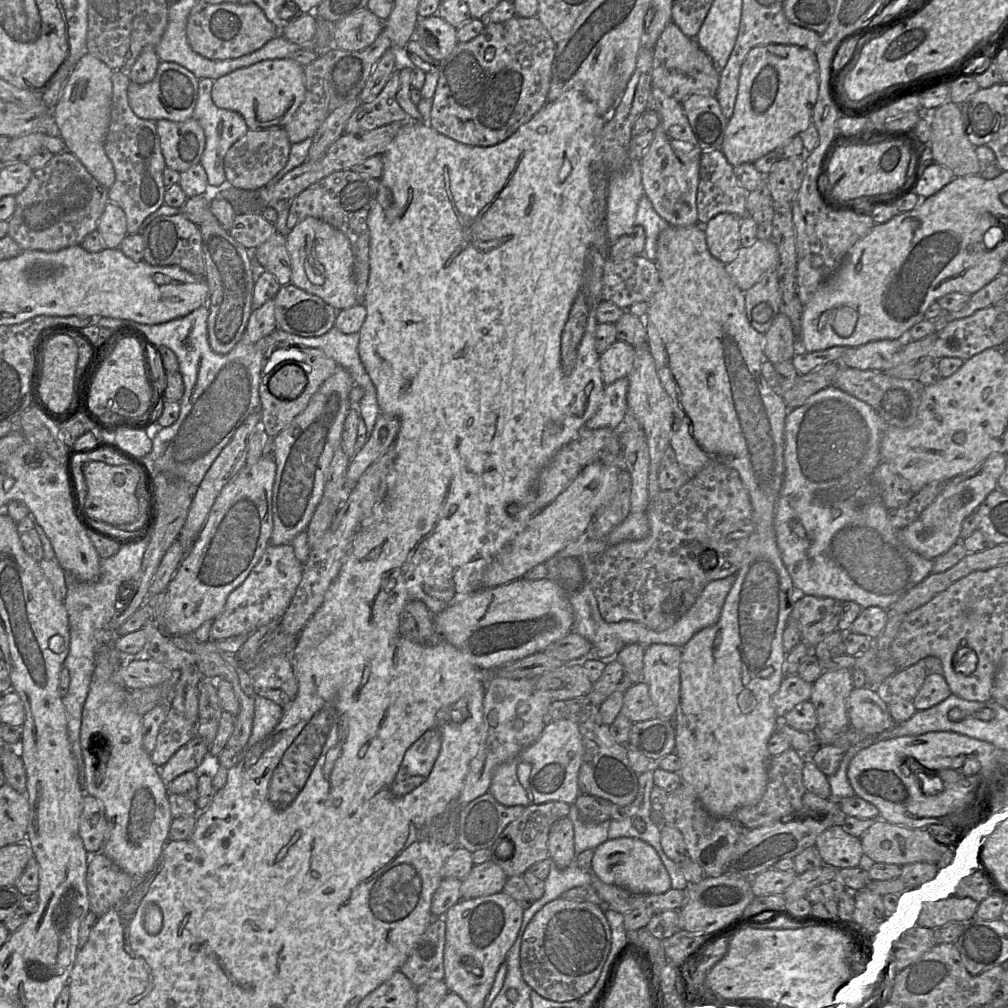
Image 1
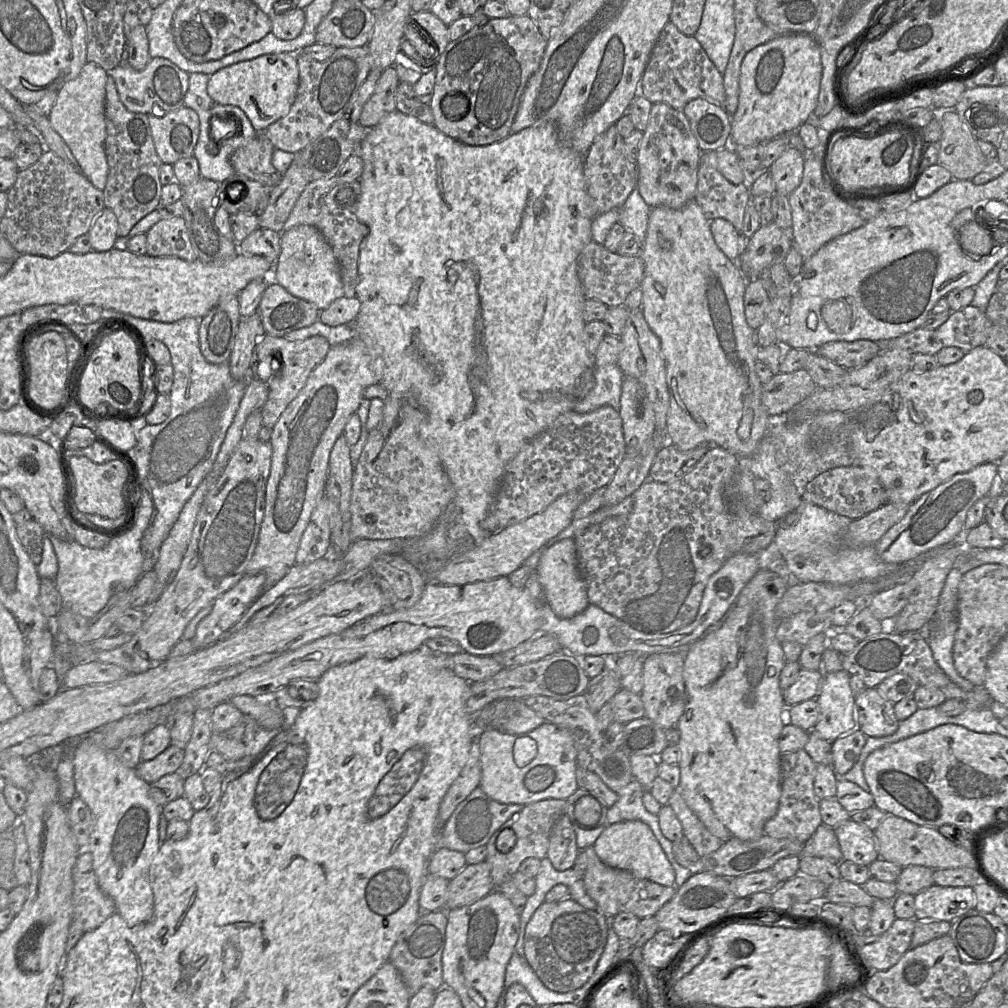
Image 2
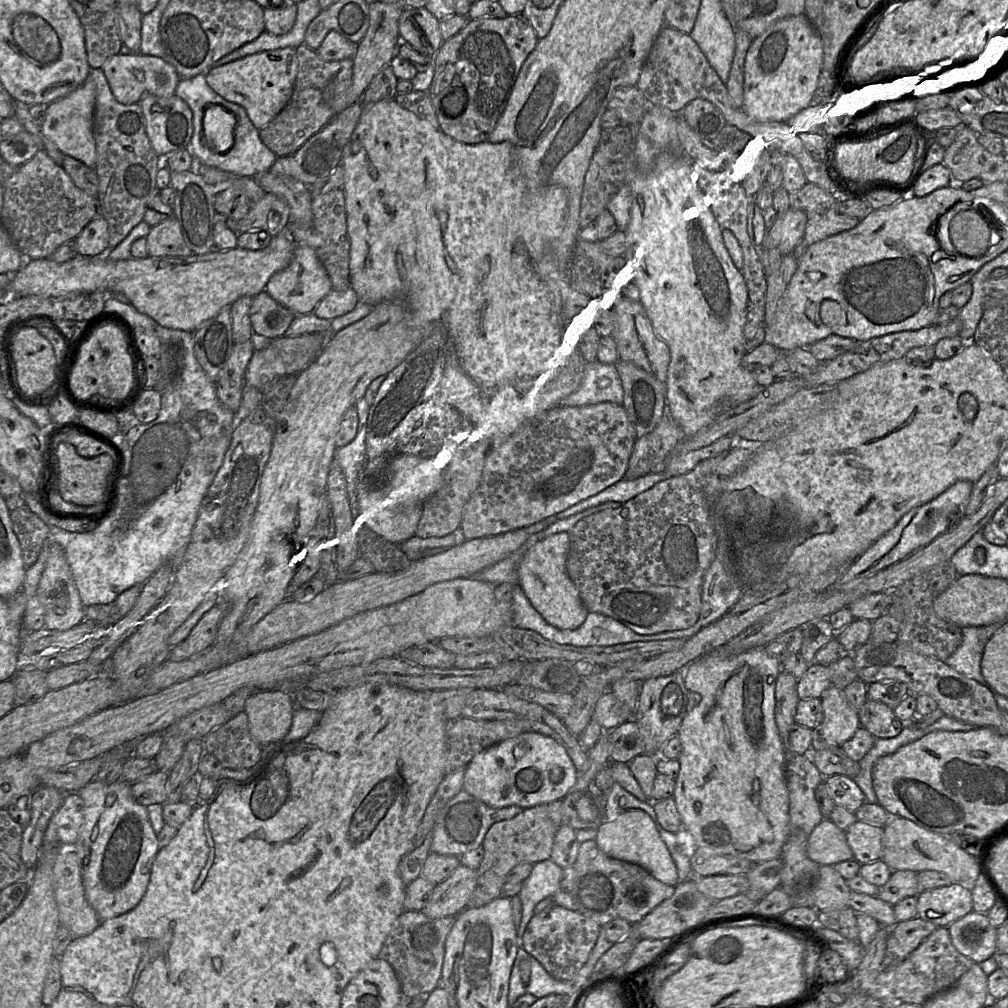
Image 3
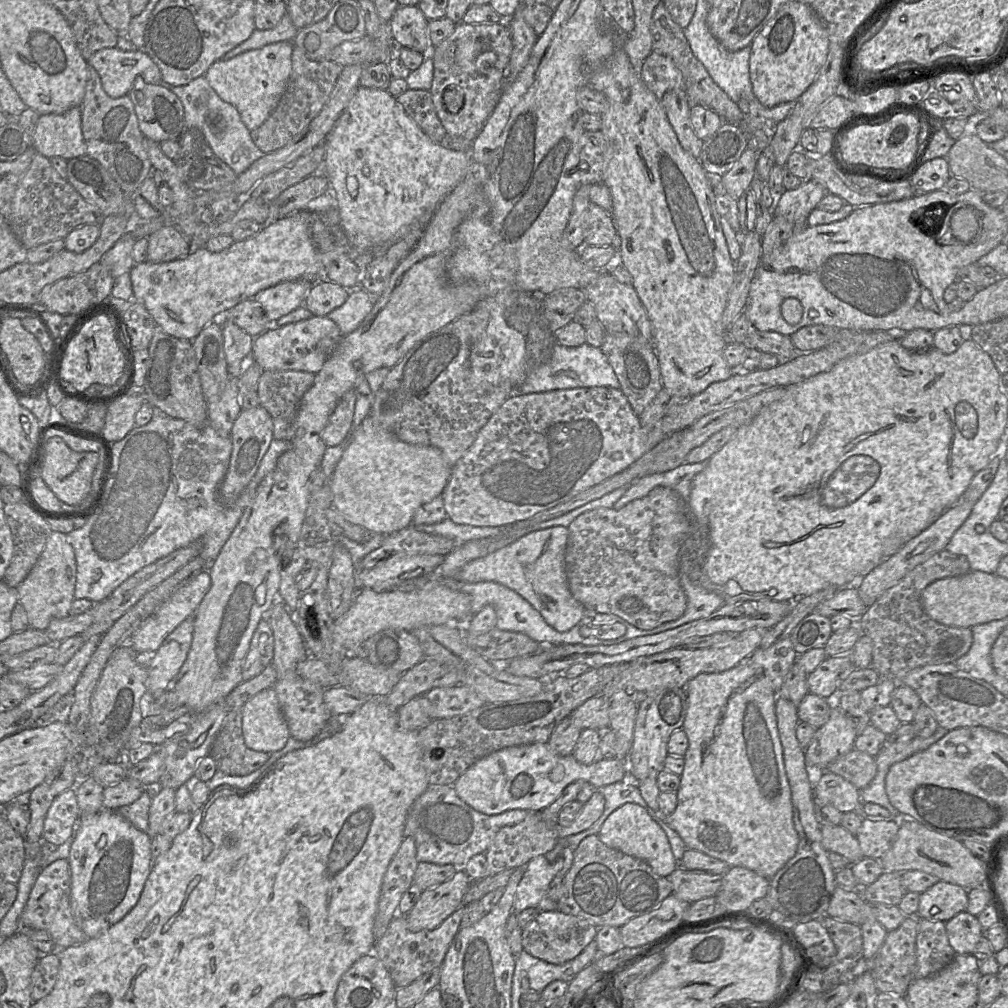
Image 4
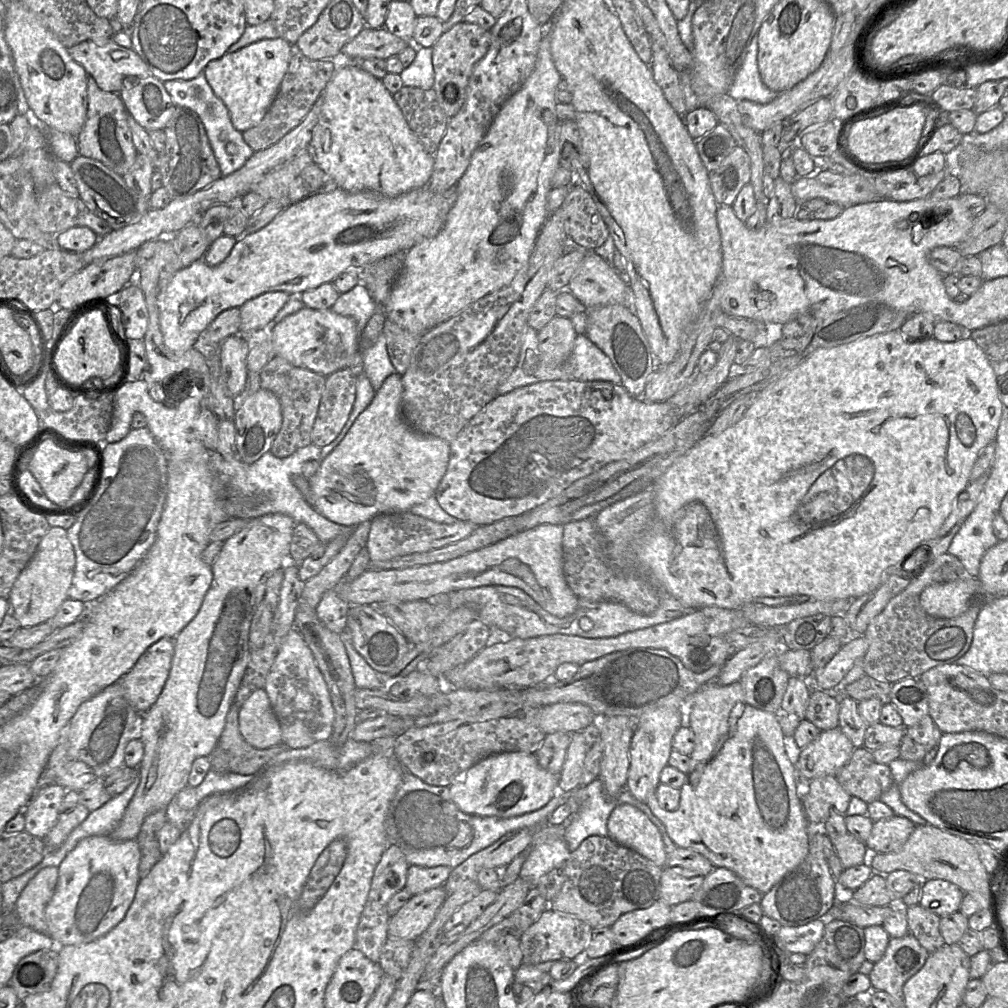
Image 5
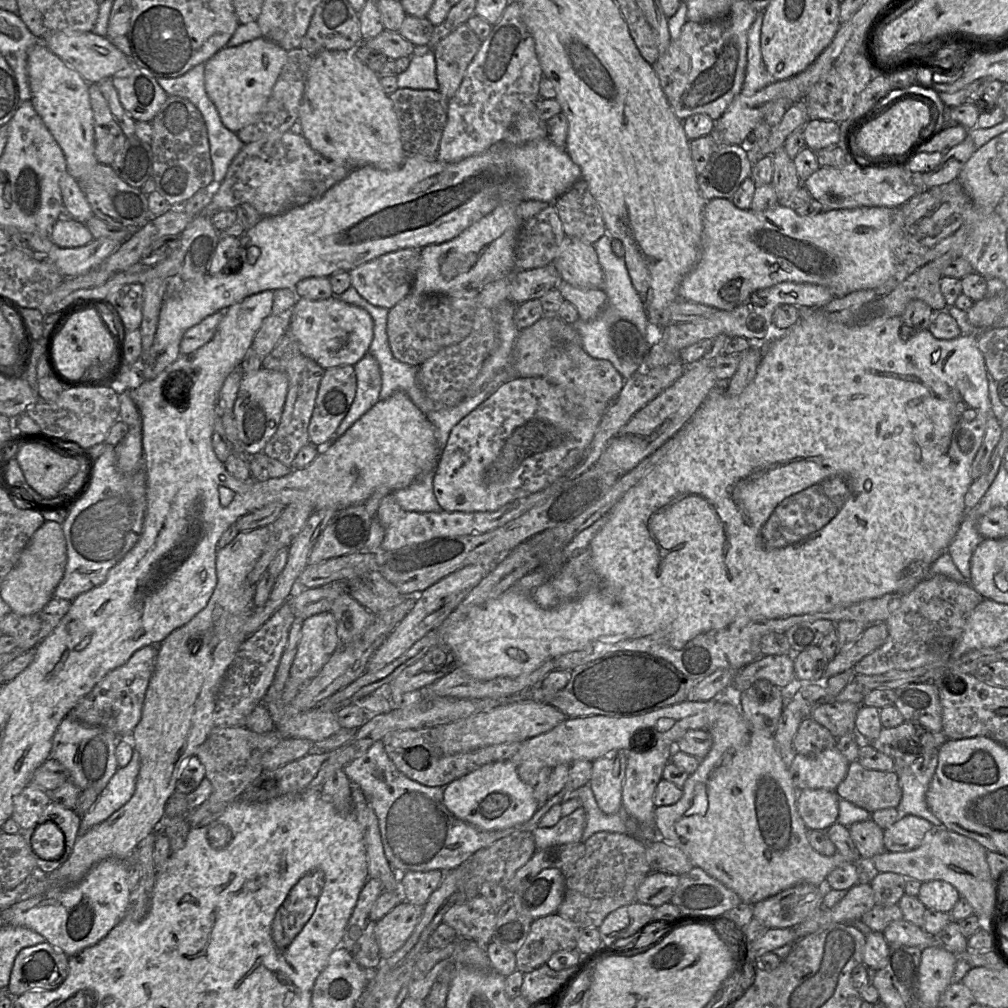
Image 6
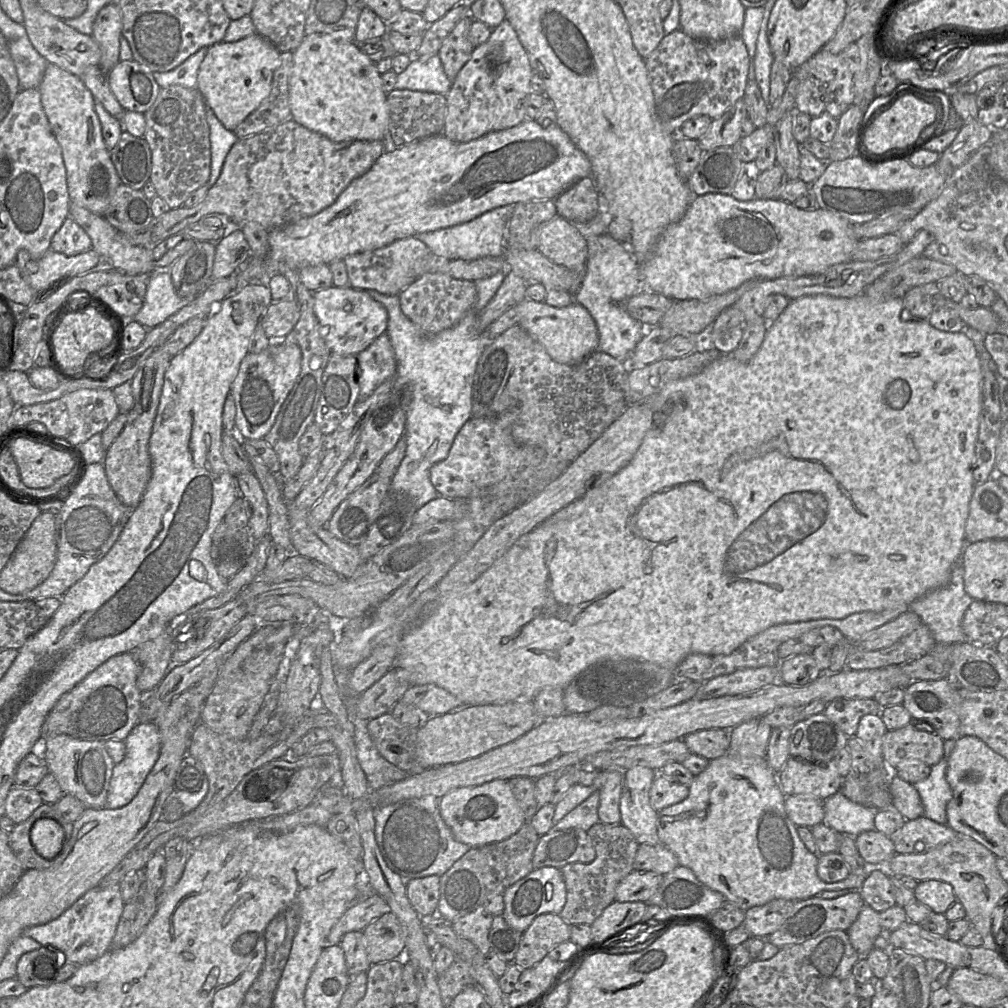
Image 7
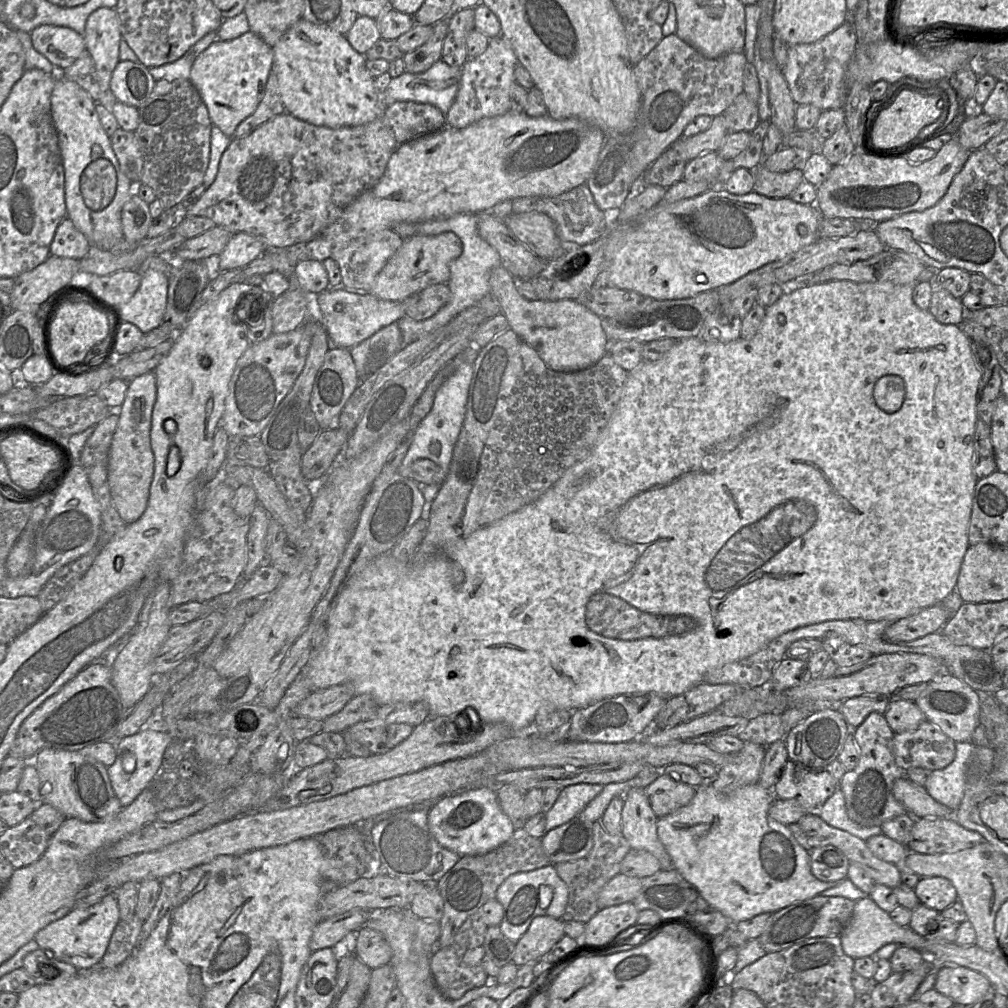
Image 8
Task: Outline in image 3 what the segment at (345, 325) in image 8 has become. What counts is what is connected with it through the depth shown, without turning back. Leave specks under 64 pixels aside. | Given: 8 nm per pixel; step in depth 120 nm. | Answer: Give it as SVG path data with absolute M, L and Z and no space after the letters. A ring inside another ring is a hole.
M310 333L297 337L283 335L273 339L267 347L254 352L246 370L246 386L262 390L285 375L299 374L306 370L316 361L321 350L321 336L327 336L327 334Z

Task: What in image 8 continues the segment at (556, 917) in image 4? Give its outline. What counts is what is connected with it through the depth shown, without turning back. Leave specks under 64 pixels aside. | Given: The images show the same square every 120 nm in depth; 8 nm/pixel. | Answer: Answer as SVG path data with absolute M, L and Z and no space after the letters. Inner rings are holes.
M536 916L515 944L512 962L522 966L547 956L552 947L565 935L561 918Z

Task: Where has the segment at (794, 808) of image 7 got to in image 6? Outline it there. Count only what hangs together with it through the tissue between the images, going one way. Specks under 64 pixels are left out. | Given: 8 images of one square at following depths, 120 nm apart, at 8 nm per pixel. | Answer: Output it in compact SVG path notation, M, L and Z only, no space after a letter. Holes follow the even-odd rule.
M803 789L798 791L796 805L808 829L826 831L837 821L838 801L835 791Z

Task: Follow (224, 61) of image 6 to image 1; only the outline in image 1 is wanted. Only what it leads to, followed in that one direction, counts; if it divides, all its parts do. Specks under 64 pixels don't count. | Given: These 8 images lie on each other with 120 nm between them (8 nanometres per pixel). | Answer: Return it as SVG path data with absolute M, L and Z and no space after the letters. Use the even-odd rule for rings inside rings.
M290 58L268 59L236 69L215 80L211 88L213 103L239 113L250 130L283 128L305 96L303 66Z

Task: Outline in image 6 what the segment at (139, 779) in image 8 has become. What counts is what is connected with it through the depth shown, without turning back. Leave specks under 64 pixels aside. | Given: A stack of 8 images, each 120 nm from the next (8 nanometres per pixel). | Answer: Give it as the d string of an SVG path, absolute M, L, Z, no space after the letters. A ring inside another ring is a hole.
M134 749L132 759L125 767L119 767L97 802L82 816L79 835L107 820L124 806L135 793L140 770L140 755Z

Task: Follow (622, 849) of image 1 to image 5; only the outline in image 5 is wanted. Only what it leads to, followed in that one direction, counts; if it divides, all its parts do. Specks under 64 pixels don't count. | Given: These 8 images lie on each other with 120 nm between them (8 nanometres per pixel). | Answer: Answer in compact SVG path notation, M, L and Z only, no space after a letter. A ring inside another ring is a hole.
M630 804L617 806L607 822L608 837L626 846L658 867L666 867L667 851L662 835L648 816Z

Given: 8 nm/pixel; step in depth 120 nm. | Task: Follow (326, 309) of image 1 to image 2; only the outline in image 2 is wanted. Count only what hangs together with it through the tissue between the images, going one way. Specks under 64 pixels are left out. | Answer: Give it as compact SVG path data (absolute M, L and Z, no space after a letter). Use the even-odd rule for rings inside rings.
M274 266L265 273L267 287L257 308L265 334L284 337L286 334L315 323L320 310L312 303L297 298L274 279Z

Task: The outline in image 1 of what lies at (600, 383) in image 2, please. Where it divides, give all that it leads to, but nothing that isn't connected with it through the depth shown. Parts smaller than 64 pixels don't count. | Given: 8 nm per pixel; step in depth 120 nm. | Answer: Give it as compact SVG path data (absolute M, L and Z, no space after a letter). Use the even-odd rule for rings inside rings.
M619 378L605 385L603 398L596 414L585 424L586 428L599 429L608 427L619 430L628 410L628 379Z

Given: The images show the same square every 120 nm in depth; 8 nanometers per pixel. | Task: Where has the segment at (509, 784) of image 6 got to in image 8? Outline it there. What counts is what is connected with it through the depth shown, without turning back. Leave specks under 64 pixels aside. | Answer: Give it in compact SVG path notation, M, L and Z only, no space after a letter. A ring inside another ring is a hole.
M488 787L441 798L429 809L428 827L441 846L460 857L486 854L505 843L515 831L510 818L499 806L497 792Z

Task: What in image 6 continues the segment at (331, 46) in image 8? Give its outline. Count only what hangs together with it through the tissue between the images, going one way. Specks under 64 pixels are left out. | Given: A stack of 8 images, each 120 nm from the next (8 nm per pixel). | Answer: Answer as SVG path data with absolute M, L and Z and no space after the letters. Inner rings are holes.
M325 50L312 55L304 94L299 108L297 129L312 149L325 158L344 164L351 170L371 165L381 170L399 167L407 158L393 103L380 83L380 75L364 65L353 51Z

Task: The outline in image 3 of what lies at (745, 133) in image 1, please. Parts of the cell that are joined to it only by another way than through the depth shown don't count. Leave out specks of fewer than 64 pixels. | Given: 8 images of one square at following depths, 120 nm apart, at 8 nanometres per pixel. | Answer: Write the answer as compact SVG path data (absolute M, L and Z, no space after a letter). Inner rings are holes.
M805 14L790 16L775 21L765 30L762 35L753 39L752 44L746 54L744 64L744 104L742 110L750 118L758 122L786 122L787 120L798 114L800 111L806 109L811 105L814 93L818 85L818 80L822 70L823 56L824 51L822 40Z

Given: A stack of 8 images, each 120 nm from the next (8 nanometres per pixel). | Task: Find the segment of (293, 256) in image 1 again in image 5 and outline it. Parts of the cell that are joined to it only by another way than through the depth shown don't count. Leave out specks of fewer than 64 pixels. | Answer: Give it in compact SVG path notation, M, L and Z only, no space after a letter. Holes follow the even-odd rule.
M269 291L246 301L240 309L241 324L238 335L252 344L257 335L264 335L264 328L274 320L279 310L286 304L290 294L283 291Z

